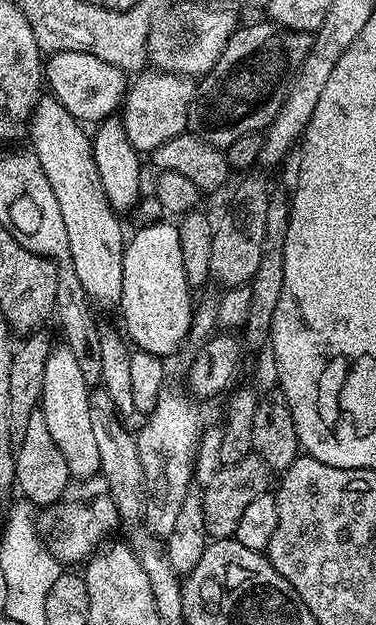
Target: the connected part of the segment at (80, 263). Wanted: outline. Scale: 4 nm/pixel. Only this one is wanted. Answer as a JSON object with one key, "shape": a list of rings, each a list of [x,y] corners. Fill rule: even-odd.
{"shape":[[[42,97],[31,113],[28,140],[39,159],[49,185],[60,205],[68,233],[72,265],[91,304],[117,308],[124,285],[124,235],[119,212],[108,201],[94,164],[94,149],[87,128],[52,97]]]}

